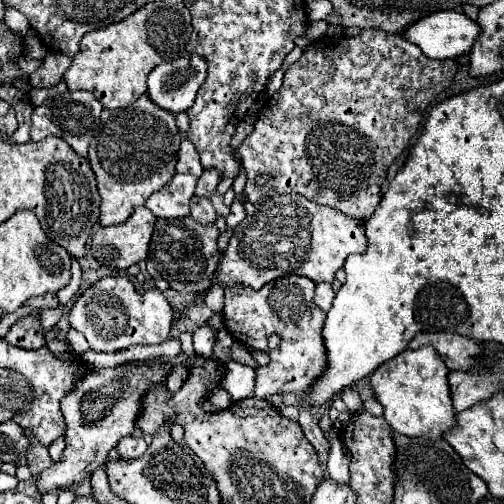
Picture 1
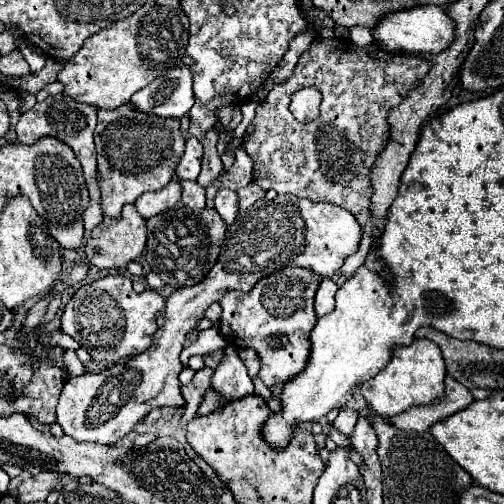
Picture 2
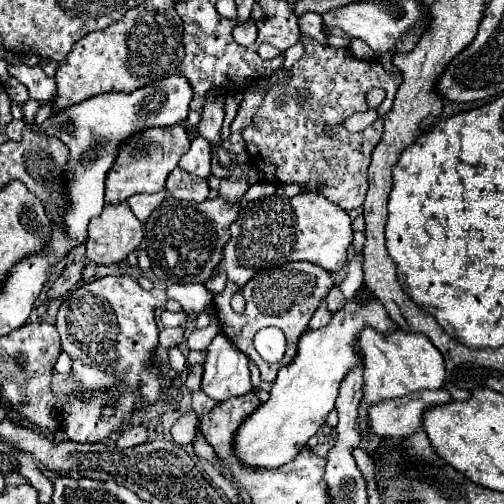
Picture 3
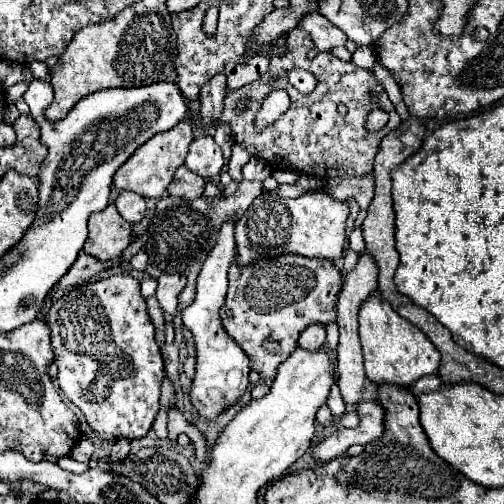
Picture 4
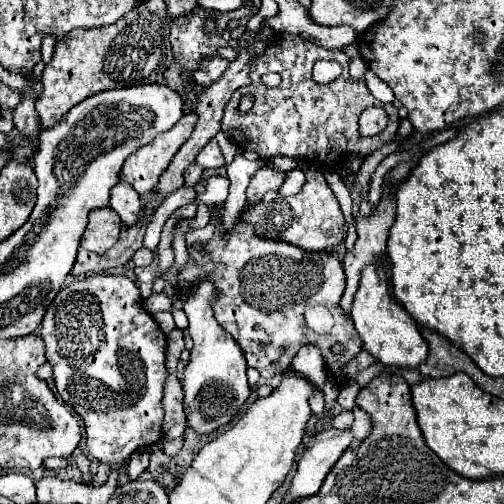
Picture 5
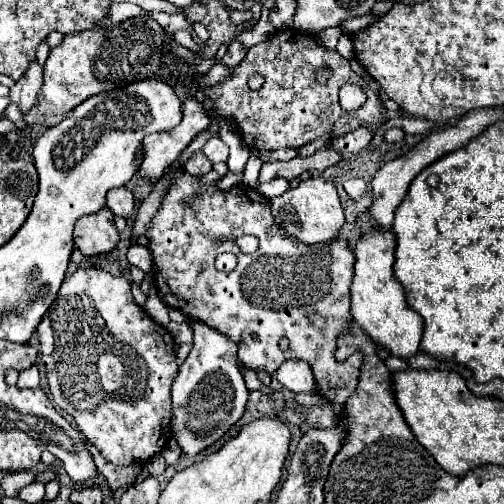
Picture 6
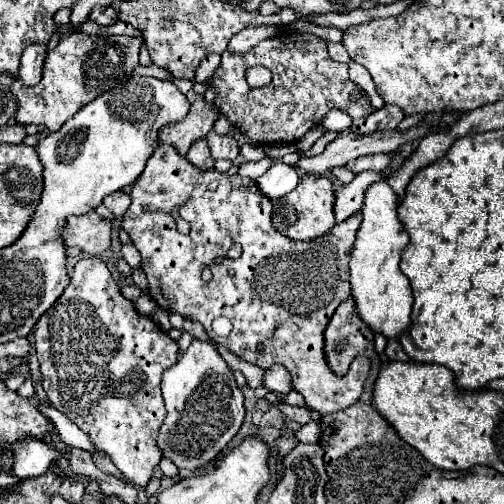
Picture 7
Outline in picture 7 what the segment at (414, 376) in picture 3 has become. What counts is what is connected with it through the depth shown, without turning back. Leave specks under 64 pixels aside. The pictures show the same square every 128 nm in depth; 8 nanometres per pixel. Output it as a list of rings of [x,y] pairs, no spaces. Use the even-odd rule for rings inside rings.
[[[384,180],[368,186],[362,206],[362,224],[350,258],[350,286],[356,312],[372,332],[386,338],[400,338],[402,332],[412,328],[410,282],[398,268],[400,256],[408,244],[408,234],[396,216],[396,208],[396,194],[392,194],[392,188],[388,188]]]

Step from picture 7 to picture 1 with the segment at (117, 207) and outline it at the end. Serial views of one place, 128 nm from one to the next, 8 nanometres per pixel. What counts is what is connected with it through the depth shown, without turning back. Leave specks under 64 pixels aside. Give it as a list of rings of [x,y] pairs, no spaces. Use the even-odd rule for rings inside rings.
[[[174,174],[174,178],[164,188],[150,196],[146,208],[150,208],[158,218],[186,218],[190,214],[196,182],[198,178],[192,174]]]

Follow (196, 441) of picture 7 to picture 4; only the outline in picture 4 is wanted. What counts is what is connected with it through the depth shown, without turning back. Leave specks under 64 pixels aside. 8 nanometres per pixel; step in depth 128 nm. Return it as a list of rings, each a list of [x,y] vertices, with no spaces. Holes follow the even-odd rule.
[[[224,224],[218,236],[216,246],[208,254],[202,272],[198,276],[198,290],[194,302],[182,310],[184,326],[194,334],[196,344],[196,378],[192,380],[192,404],[204,418],[216,418],[224,408],[236,404],[236,400],[246,392],[248,388],[248,356],[244,350],[226,334],[218,310],[224,304],[226,288],[228,288],[228,268],[236,256],[236,244],[234,244],[234,224]]]

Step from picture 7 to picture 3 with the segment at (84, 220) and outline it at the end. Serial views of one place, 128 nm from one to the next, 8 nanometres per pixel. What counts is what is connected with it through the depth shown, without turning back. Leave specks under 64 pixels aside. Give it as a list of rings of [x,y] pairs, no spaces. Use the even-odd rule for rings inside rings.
[[[126,202],[116,206],[106,204],[102,214],[94,218],[94,226],[98,226],[98,264],[102,266],[122,262],[144,238],[142,224]]]

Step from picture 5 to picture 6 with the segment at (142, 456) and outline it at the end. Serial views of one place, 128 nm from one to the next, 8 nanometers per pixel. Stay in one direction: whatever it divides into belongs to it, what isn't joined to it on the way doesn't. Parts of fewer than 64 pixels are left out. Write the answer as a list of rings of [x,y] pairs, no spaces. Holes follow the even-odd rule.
[[[88,446],[88,450],[92,452],[96,468],[106,476],[108,488],[112,488],[112,490],[118,490],[120,486],[132,486],[132,484],[136,484],[136,482],[140,482],[148,476],[148,466],[146,464],[132,464],[132,466],[114,468],[110,462],[106,462],[100,456],[100,452],[94,450],[94,446]]]

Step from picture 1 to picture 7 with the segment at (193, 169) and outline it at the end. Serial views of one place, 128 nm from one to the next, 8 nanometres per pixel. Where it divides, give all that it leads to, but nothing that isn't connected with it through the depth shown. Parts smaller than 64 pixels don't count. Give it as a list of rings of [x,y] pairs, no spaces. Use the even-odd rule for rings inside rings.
[[[210,132],[206,136],[206,142],[208,142],[208,148],[212,152],[212,158],[218,160],[218,158],[226,158],[226,160],[234,160],[240,152],[238,148],[238,142],[230,136],[216,136],[214,132]]]

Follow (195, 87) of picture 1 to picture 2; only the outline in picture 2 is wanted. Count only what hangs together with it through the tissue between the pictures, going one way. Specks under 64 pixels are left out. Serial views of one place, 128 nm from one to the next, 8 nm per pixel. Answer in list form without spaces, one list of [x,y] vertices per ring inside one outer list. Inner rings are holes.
[[[176,66],[164,76],[158,76],[156,80],[152,80],[152,84],[132,96],[132,104],[148,114],[182,118],[194,106],[190,68]]]

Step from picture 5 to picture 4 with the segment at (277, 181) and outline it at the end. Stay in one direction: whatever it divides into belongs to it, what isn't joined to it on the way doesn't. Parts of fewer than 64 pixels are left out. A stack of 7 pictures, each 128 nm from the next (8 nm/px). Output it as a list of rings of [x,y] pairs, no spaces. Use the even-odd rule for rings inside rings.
[[[242,182],[238,190],[230,196],[218,196],[218,198],[196,198],[196,200],[184,200],[174,196],[162,196],[156,204],[154,216],[148,224],[148,240],[146,240],[146,254],[150,258],[146,272],[152,278],[158,278],[162,274],[184,274],[186,276],[186,288],[180,292],[178,302],[180,310],[184,310],[194,300],[196,292],[196,276],[200,272],[200,266],[206,260],[206,254],[216,244],[216,238],[220,234],[220,228],[224,222],[238,222],[240,214],[252,204],[252,200],[262,194],[262,182]]]

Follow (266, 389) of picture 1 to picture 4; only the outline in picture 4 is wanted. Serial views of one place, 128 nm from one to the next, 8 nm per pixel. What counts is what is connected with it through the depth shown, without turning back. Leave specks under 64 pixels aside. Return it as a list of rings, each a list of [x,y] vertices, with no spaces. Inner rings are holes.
[[[288,254],[274,260],[256,260],[248,268],[236,268],[234,260],[228,272],[228,282],[228,294],[220,308],[222,326],[248,354],[250,368],[256,370],[260,378],[274,380],[278,364],[298,346],[300,332],[314,322],[328,324],[334,320],[334,302],[342,288],[342,274],[328,260]],[[268,336],[280,342],[280,352],[268,354],[264,348],[258,348],[262,338]]]

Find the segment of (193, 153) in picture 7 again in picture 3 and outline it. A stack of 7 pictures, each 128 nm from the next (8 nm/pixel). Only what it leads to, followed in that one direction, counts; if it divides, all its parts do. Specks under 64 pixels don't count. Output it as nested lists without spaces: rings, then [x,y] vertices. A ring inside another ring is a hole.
[[[176,168],[168,180],[166,180],[166,190],[176,198],[176,200],[188,200],[188,202],[204,202],[208,196],[208,182],[198,176],[188,176],[188,172]]]

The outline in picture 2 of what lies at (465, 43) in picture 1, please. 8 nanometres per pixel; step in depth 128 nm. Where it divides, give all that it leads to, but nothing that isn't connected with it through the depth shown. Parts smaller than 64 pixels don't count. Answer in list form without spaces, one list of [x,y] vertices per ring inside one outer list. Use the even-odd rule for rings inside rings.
[[[422,6],[410,8],[404,12],[394,12],[386,16],[374,30],[374,42],[388,52],[414,52],[414,54],[436,54],[444,52],[456,38],[456,24],[440,6]]]

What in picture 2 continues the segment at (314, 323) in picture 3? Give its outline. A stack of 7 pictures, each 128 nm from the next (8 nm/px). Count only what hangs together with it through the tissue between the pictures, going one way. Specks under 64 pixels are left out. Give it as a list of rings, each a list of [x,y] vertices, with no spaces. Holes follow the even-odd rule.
[[[322,278],[318,292],[316,292],[316,314],[324,316],[330,314],[334,308],[334,296],[336,296],[336,282],[332,278]]]

